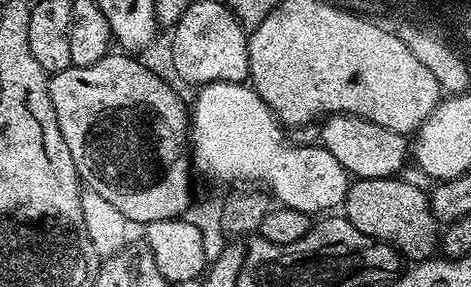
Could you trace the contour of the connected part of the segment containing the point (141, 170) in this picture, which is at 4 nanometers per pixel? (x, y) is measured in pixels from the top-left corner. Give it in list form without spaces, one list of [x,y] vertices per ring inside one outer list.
[[[110,54],[104,56],[103,59],[91,66],[83,66],[82,68],[70,66],[67,70],[55,72],[49,76],[49,97],[51,98],[51,106],[55,110],[55,118],[59,122],[59,130],[63,134],[63,142],[67,142],[67,150],[71,150],[73,165],[75,166],[81,184],[88,191],[99,194],[99,198],[111,202],[111,206],[115,206],[115,210],[119,210],[119,214],[123,214],[128,220],[132,220],[134,225],[144,226],[151,222],[175,220],[184,217],[188,213],[185,211],[189,208],[189,168],[191,172],[190,109],[187,107],[186,101],[184,104],[177,97],[176,90],[163,77],[156,76],[149,68],[144,68],[137,61],[137,58],[134,58],[132,55],[121,55],[125,56]]]

